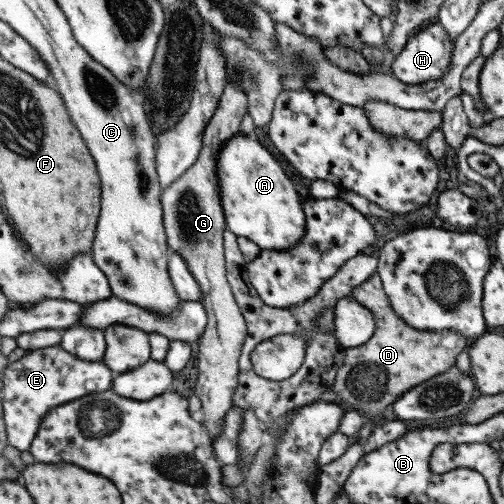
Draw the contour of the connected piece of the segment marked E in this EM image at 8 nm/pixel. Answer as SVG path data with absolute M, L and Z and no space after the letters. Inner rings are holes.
M60 345L26 352L18 361L10 362L2 372L3 419L7 444L19 451L29 450L39 429L40 420L50 409L82 398L92 392L113 388L115 374L103 361L90 362L64 351Z

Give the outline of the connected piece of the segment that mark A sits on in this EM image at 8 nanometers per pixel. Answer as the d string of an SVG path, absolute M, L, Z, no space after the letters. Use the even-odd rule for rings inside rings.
M240 132L225 142L217 154L215 171L228 231L237 238L248 238L260 250L292 250L292 246L302 244L306 234L303 199L257 137Z

